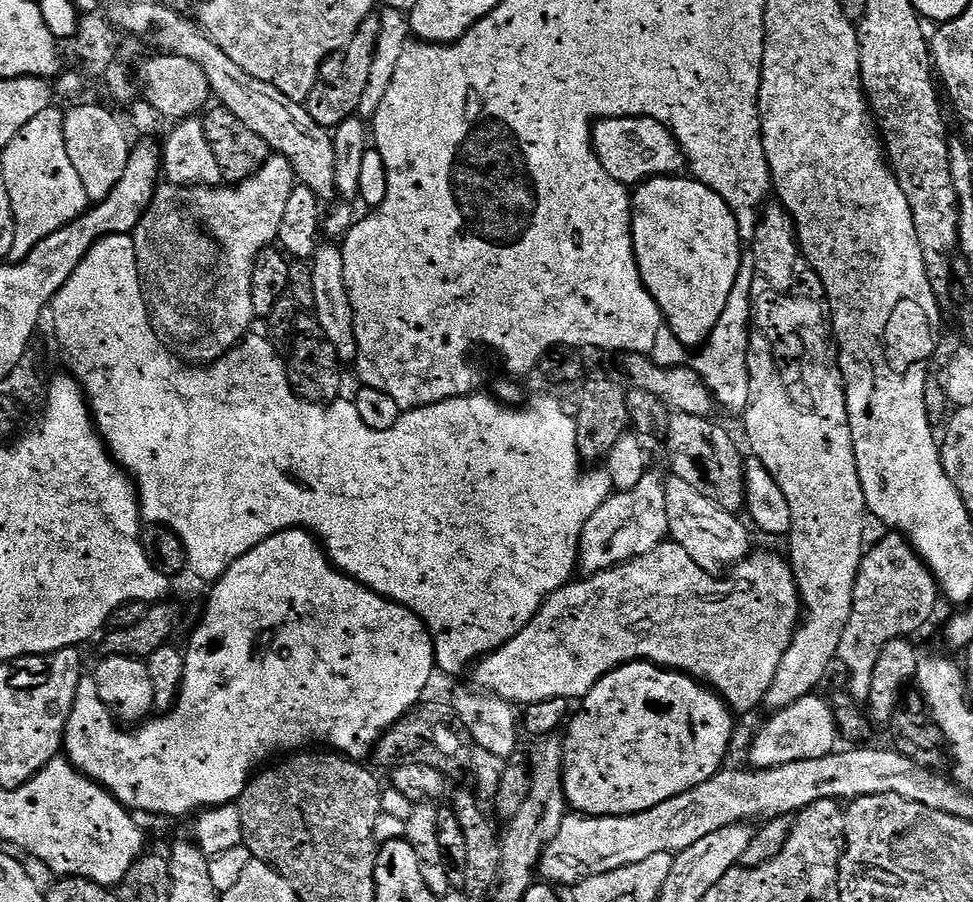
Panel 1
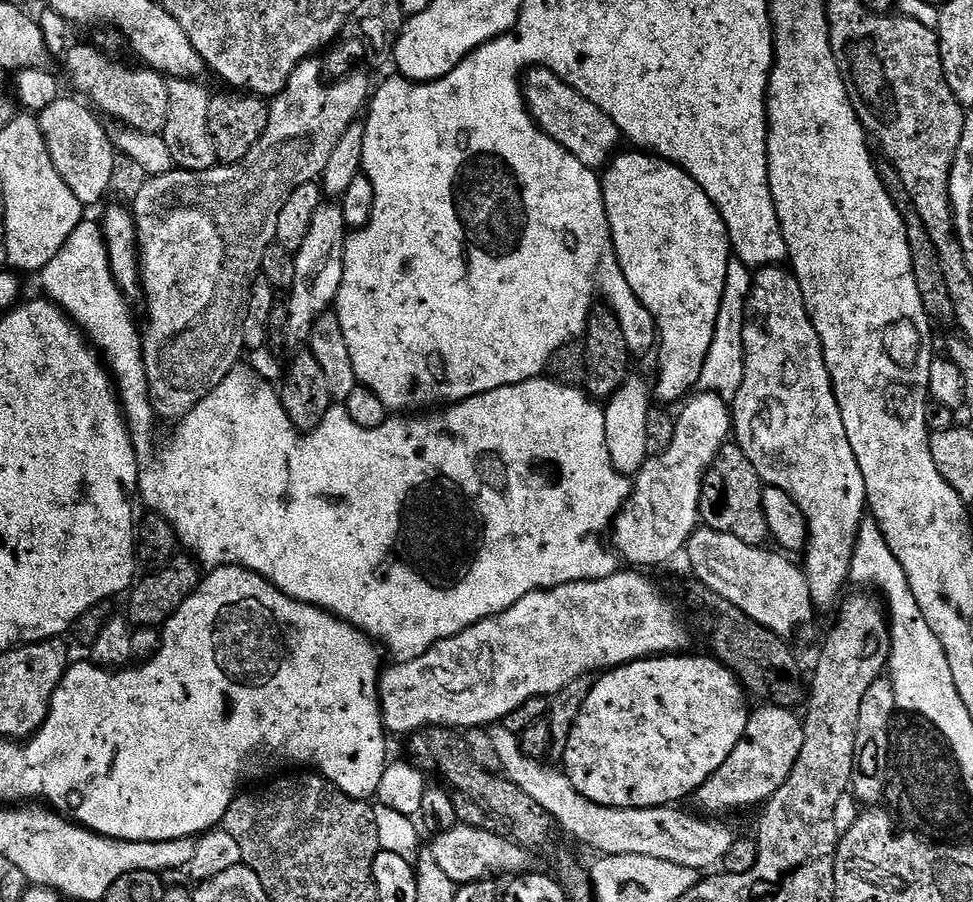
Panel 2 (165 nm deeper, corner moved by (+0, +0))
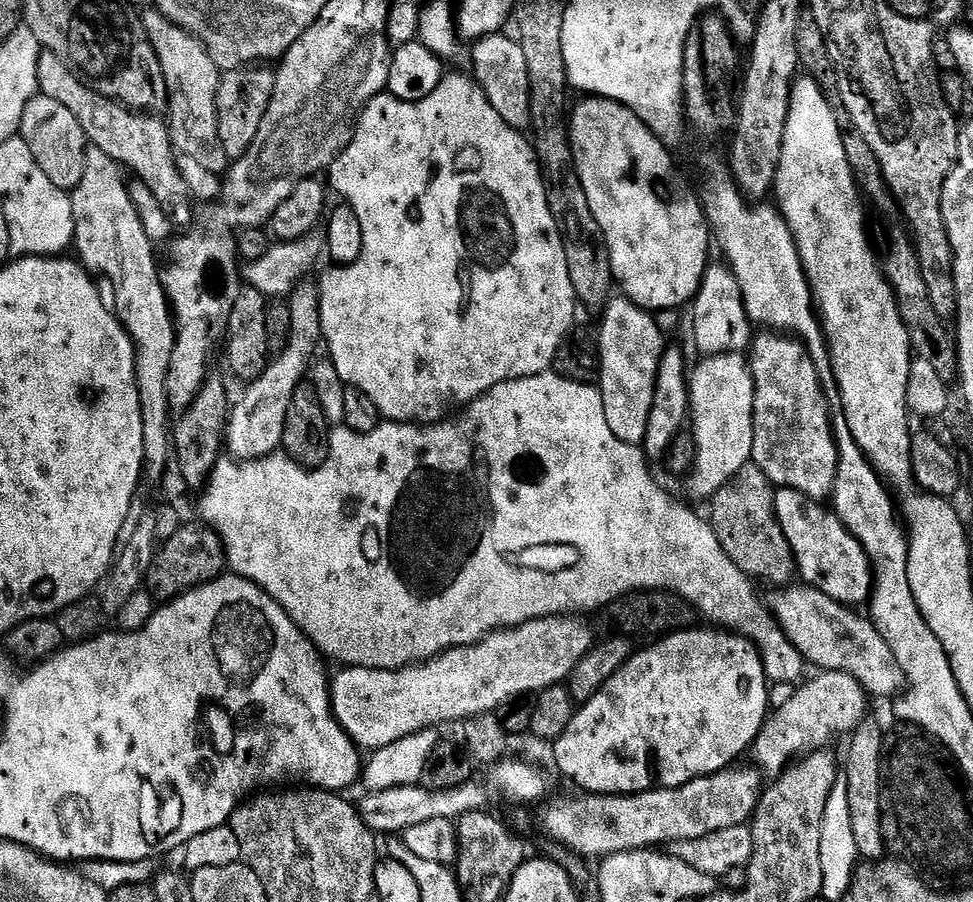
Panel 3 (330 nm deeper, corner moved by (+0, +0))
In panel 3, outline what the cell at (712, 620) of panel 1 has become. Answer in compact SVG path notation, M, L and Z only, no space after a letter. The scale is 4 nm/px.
M565 614L563 616L547 616L541 620L531 620L525 624L520 624L516 628L506 628L498 632L492 632L491 635L479 640L477 644L467 644L464 648L451 648L449 652L441 652L432 660L425 660L419 664L413 664L407 668L350 668L347 666L339 669L340 673L333 675L330 680L330 687L332 690L332 715L342 726L342 730L348 737L356 743L356 747L361 750L377 750L386 748L392 743L398 742L407 736L418 734L420 731L426 731L428 728L439 729L442 724L452 724L463 722L465 720L473 719L476 716L486 715L488 713L495 713L505 704L515 701L517 698L527 697L529 694L541 692L544 688L549 688L555 684L564 684L569 679L572 671L578 666L580 660L587 652L591 651L594 645L592 639L592 628L586 621L580 620L579 615Z

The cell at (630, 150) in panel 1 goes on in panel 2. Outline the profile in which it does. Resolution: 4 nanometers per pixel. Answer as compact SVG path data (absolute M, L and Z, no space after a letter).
M548 68L528 69L523 73L522 87L528 113L547 139L558 142L558 146L574 154L574 158L578 158L582 166L593 170L608 167L621 147L619 144L622 143L622 135L620 127L599 108L595 99L583 96L579 88L570 86Z

